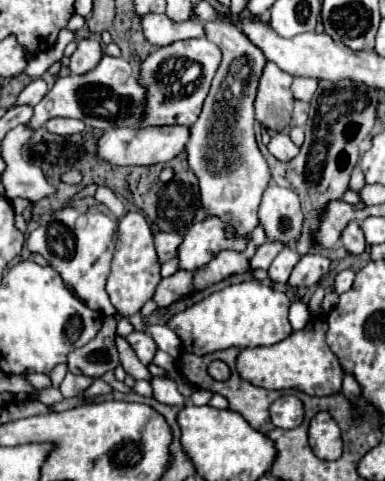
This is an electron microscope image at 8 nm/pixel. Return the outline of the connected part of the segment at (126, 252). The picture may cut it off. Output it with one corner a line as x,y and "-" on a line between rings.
129,211
121,221
117,229
117,247
113,257
111,275
107,279
107,293
111,297
111,303
119,317
129,317
133,313
139,313
139,309
153,297
153,291
157,283
161,281
159,275
159,261
153,247
153,235
149,229
149,223
143,213

